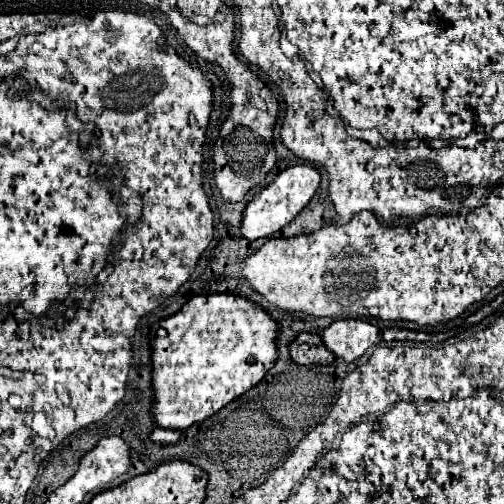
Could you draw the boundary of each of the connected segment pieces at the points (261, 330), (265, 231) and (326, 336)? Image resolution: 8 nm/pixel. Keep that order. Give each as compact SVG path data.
M233 294L193 296L175 316L161 320L167 338L153 342L155 426L185 430L257 386L279 358L277 320L259 304Z
M301 164L301 166L293 166L283 170L273 184L269 184L267 188L263 188L253 202L247 204L245 212L243 212L243 226L241 226L241 234L247 240L257 240L257 238L267 238L275 232L279 232L281 228L285 228L313 198L313 194L317 192L321 182L319 172L309 166L309 164Z
M337 320L323 332L323 342L337 358L353 362L365 354L367 348L381 344L377 326L363 320Z

